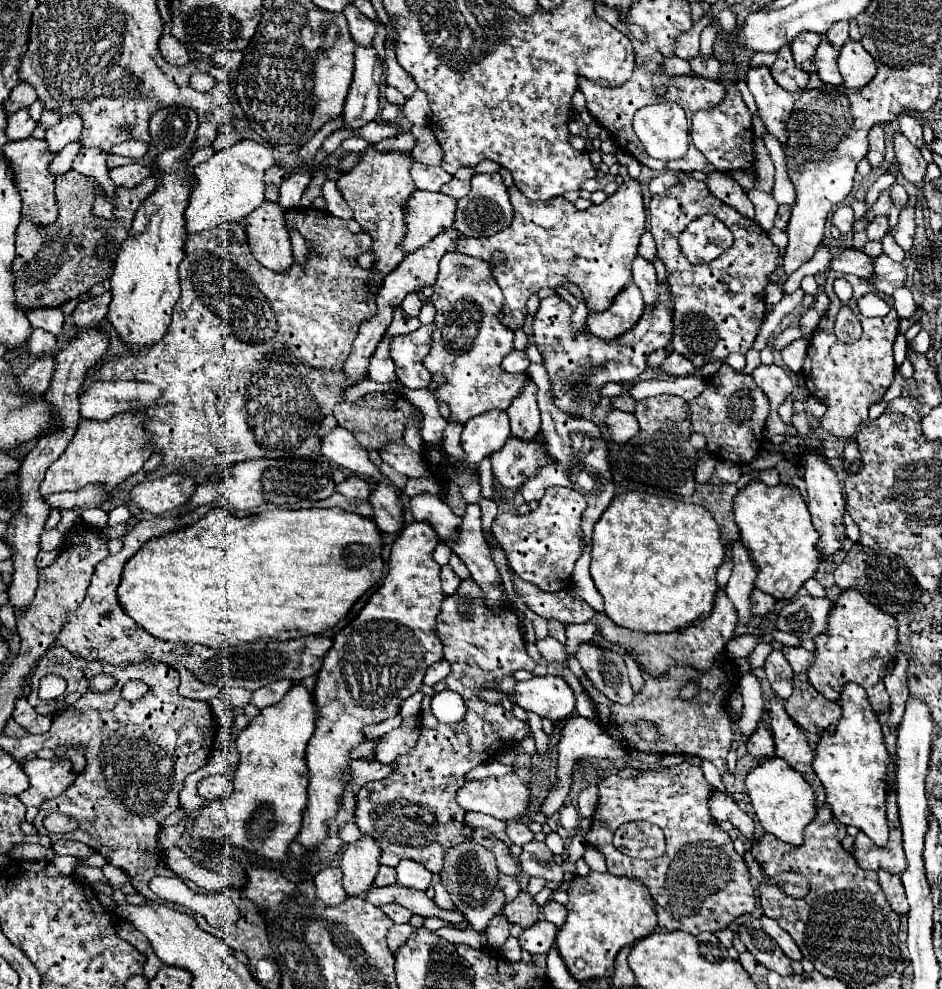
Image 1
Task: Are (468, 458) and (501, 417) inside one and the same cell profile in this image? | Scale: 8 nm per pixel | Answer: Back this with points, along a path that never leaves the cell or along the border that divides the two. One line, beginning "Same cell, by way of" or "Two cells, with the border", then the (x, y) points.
Same cell, by way of (493, 431)

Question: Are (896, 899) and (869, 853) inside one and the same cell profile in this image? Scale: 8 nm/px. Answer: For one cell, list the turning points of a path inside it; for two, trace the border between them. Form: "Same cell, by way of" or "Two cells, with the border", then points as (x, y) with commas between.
Two cells, with the border (878, 871), (880, 869), (883, 869), (887, 872), (890, 872), (891, 874), (901, 875)

